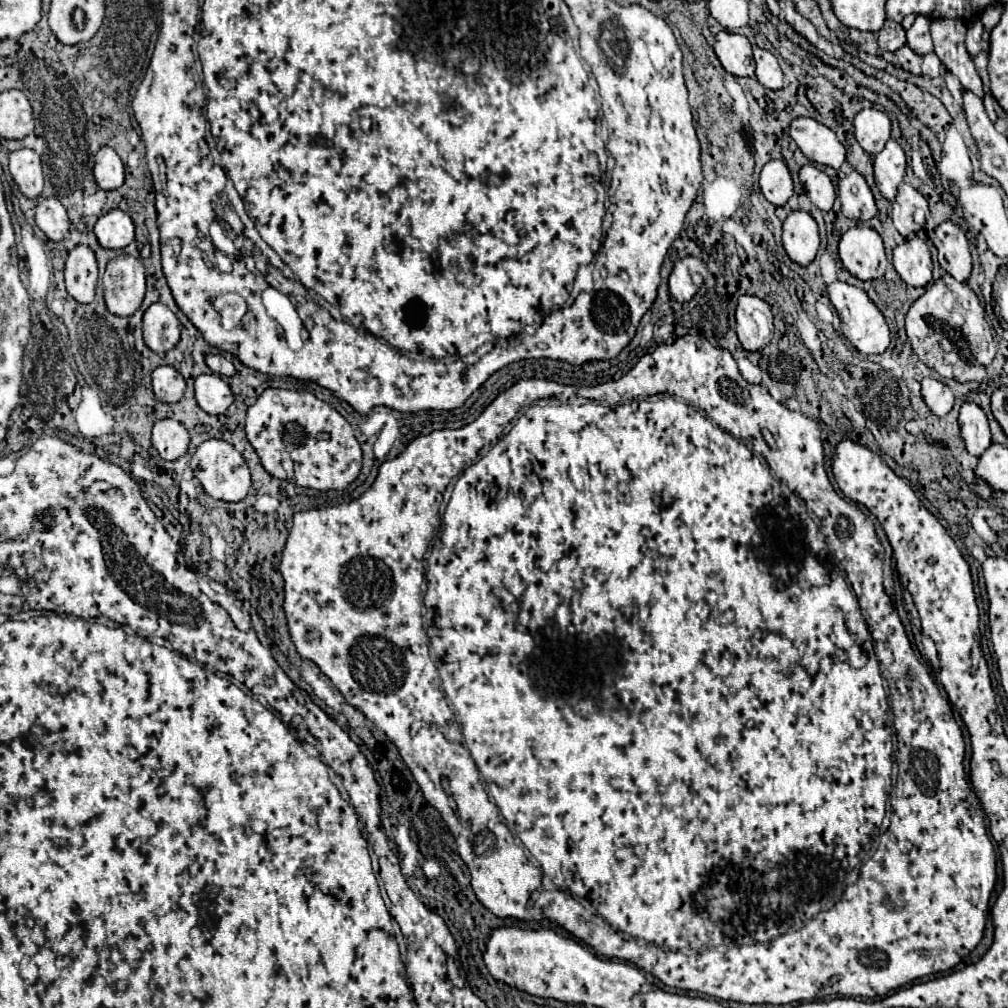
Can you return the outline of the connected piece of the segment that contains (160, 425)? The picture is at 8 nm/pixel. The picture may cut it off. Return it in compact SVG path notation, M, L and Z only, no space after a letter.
M161 419L153 425L153 439L151 441L163 459L173 461L187 451L189 433L179 421Z

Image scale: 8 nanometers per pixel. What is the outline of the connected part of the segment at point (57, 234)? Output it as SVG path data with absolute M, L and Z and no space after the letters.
M47 197L37 203L35 223L51 241L61 241L69 235L69 217L57 197Z

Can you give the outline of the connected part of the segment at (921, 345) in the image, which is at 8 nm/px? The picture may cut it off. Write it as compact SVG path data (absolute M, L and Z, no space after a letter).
M943 275L929 285L911 305L905 317L905 331L913 351L927 367L933 367L941 377L951 377L959 383L981 381L997 351L997 343L977 295L967 283L961 283L951 275Z

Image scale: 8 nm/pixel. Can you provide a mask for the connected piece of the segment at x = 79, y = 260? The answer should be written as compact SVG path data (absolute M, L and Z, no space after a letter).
M75 245L65 261L65 287L79 303L91 303L97 285L95 253L87 245Z

